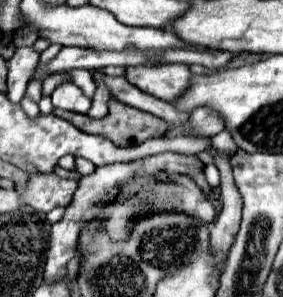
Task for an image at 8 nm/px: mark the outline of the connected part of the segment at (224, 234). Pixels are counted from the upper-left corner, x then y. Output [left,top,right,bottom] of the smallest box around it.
[210,150,242,258]

